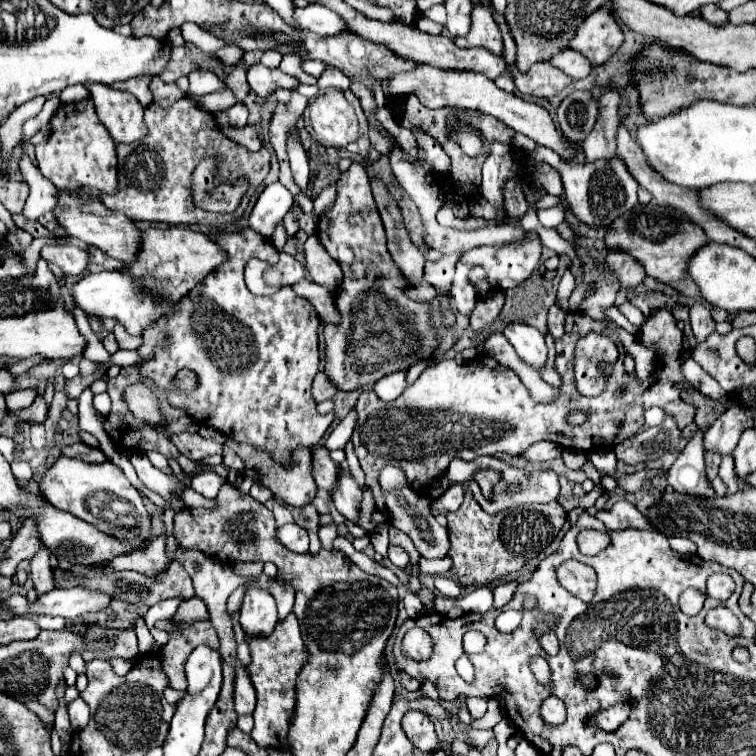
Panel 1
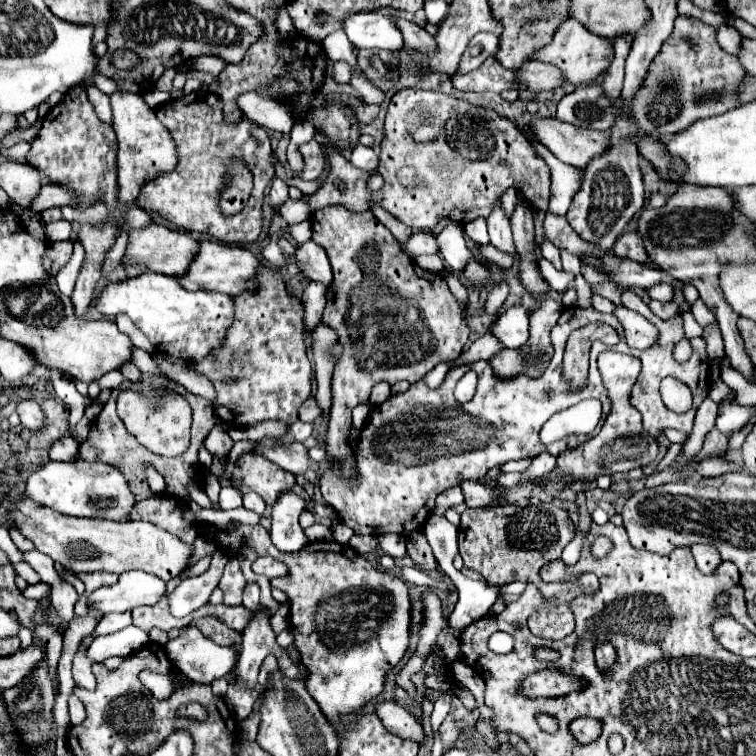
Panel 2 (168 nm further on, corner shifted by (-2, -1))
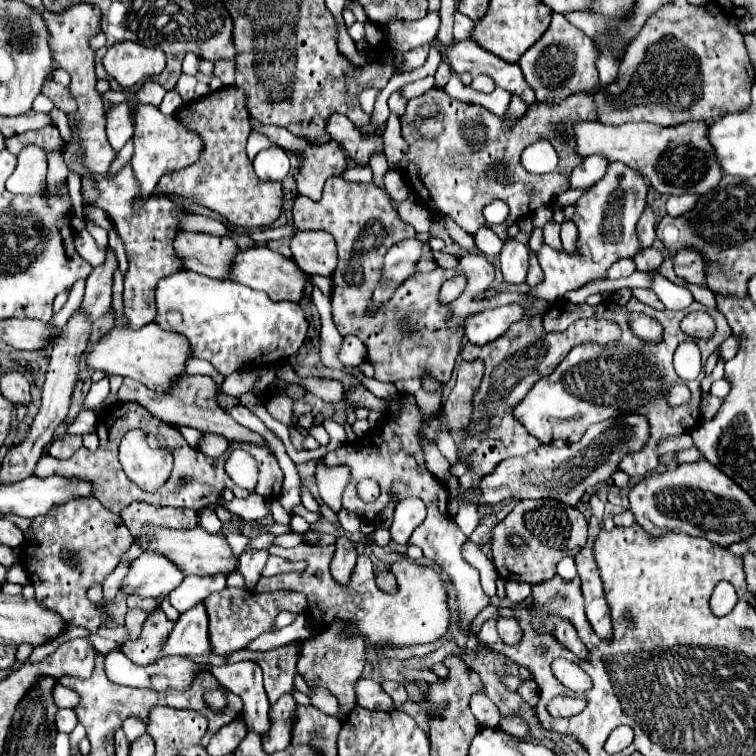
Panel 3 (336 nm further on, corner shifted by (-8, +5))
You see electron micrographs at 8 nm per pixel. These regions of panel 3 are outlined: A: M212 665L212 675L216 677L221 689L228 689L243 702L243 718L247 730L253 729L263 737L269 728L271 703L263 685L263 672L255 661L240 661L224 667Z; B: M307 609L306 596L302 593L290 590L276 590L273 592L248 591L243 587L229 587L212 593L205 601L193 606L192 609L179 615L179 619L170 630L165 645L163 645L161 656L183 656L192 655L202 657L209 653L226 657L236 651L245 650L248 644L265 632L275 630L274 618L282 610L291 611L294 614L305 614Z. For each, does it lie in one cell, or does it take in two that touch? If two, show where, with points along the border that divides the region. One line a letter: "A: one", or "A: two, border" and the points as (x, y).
A: one
B: two, border (203, 602), (208, 619), (211, 650), (213, 652)

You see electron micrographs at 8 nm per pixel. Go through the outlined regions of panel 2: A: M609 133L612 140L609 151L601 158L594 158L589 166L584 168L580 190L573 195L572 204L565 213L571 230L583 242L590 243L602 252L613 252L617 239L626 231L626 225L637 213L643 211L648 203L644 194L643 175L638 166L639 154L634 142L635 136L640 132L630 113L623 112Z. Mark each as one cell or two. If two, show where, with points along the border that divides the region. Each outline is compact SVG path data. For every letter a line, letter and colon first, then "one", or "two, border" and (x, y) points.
A: one

